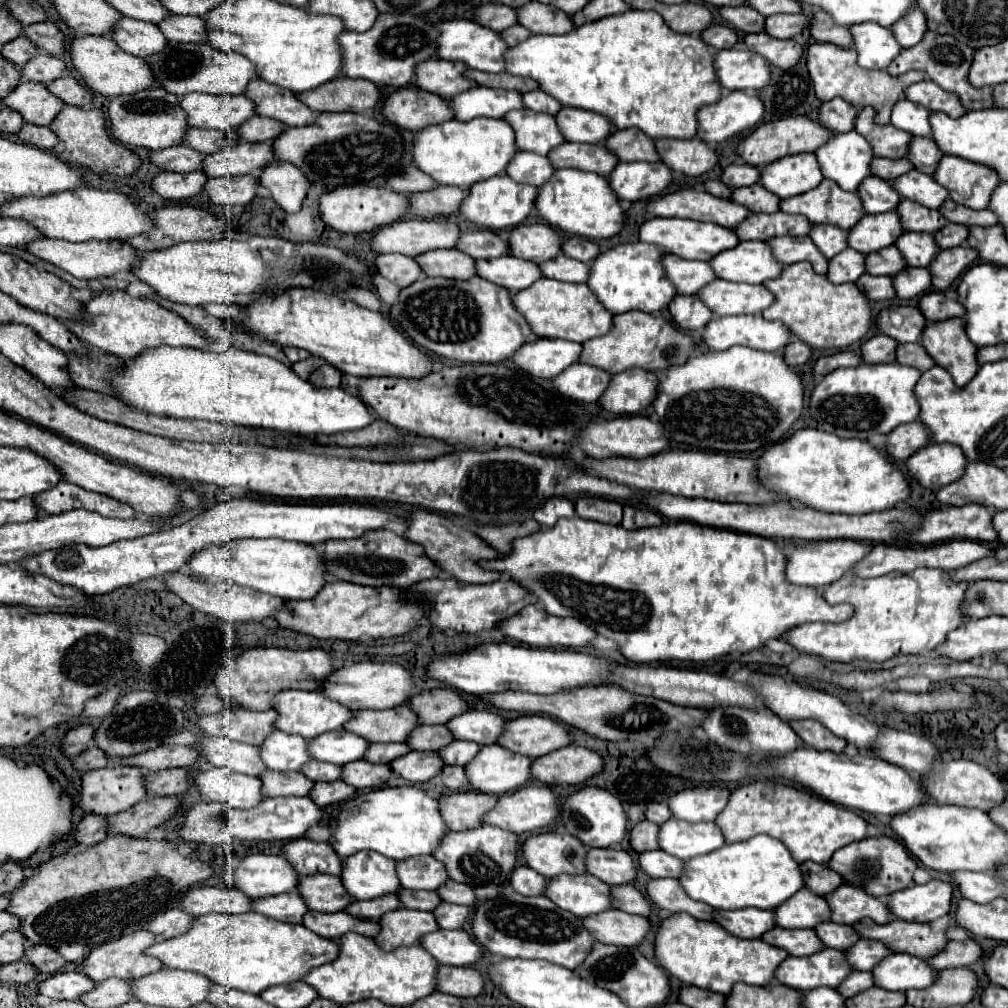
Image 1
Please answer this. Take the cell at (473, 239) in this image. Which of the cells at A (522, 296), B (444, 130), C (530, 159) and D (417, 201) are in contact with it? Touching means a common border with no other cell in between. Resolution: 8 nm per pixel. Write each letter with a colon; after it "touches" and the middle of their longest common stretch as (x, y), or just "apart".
A: apart
B: apart
C: apart
D: apart

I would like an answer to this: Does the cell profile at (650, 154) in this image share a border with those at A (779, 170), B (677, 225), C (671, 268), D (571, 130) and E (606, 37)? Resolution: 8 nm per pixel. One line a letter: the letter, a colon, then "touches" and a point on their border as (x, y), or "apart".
A: apart
B: apart
C: apart
D: touches (608, 135)
E: touches (638, 129)

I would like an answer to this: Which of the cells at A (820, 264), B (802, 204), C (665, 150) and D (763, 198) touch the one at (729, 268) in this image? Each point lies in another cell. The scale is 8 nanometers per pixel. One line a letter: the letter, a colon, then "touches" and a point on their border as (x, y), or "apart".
A: touches (773, 255)
B: apart
C: apart
D: apart

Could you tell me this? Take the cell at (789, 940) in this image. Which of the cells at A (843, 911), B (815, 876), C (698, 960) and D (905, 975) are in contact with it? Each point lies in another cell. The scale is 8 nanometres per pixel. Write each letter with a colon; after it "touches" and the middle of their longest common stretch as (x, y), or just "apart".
A: apart
B: apart
C: touches (775, 946)
D: apart

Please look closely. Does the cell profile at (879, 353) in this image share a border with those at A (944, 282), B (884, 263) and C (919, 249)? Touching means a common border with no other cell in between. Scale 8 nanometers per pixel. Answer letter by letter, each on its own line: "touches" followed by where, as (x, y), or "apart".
A: apart
B: apart
C: apart

